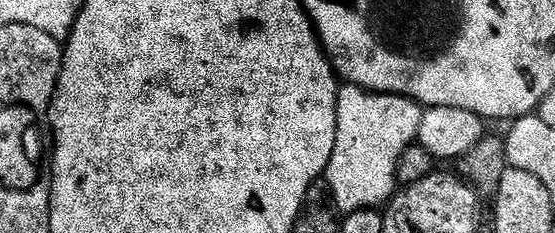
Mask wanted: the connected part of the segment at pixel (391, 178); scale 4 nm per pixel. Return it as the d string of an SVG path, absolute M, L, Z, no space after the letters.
M352 85L338 90L337 136L327 172L338 212L377 209L388 204L399 187L397 159L416 140L422 114L421 104L402 95L379 95Z

